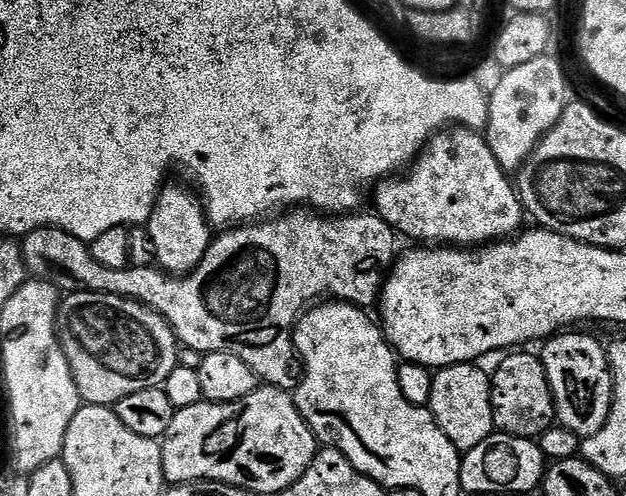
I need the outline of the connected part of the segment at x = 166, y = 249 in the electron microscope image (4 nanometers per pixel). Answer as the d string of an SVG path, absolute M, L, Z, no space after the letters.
M165 185L156 197L146 223L148 235L154 243L156 266L169 276L183 276L198 268L214 237L213 227L204 213L203 201L189 190L184 186Z

